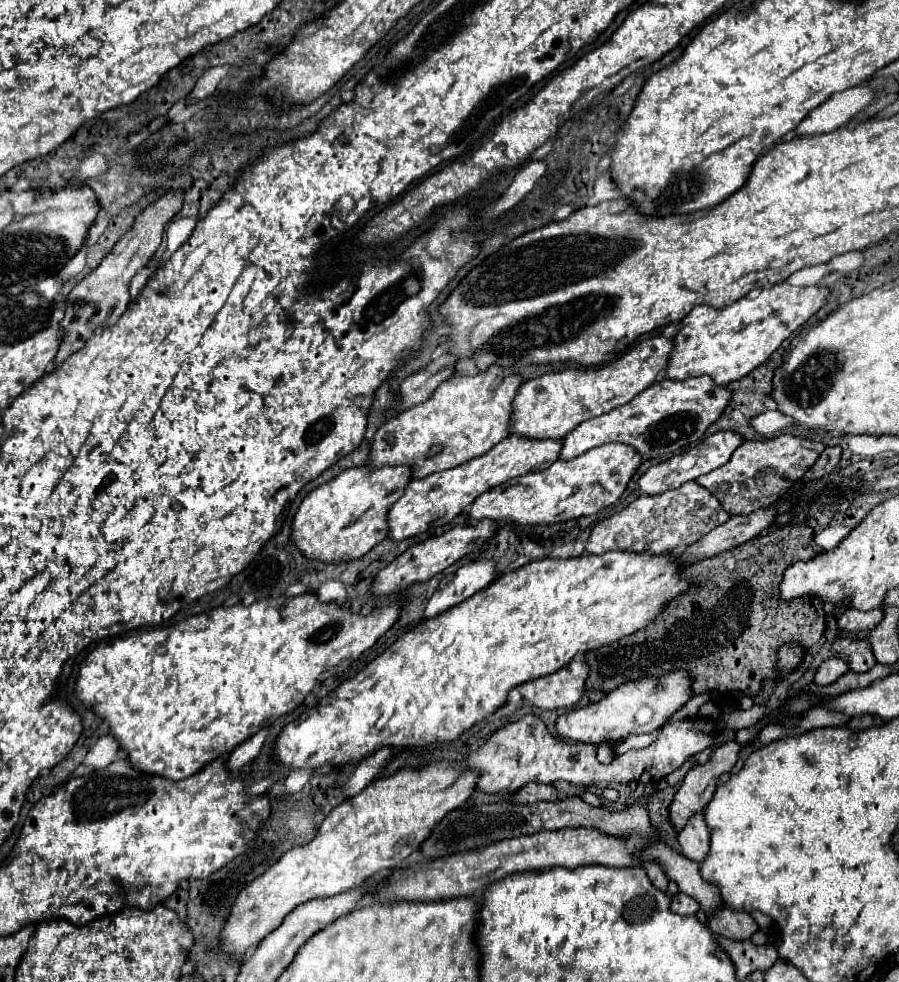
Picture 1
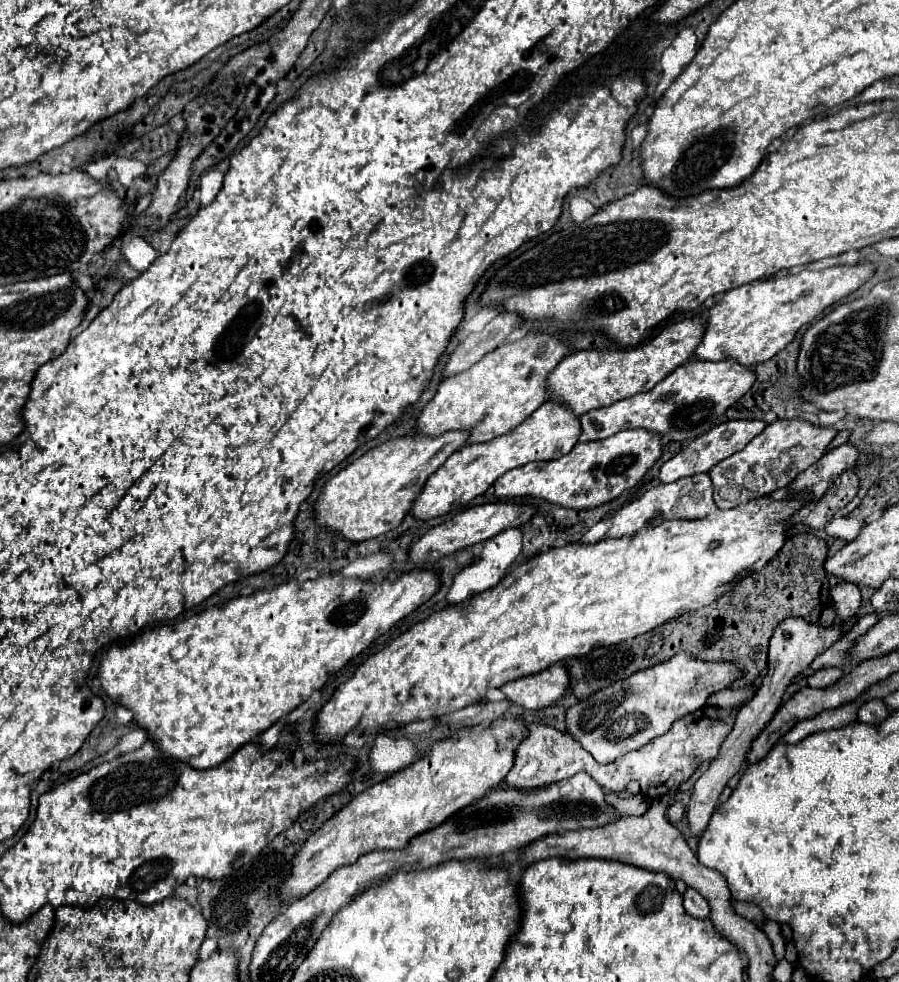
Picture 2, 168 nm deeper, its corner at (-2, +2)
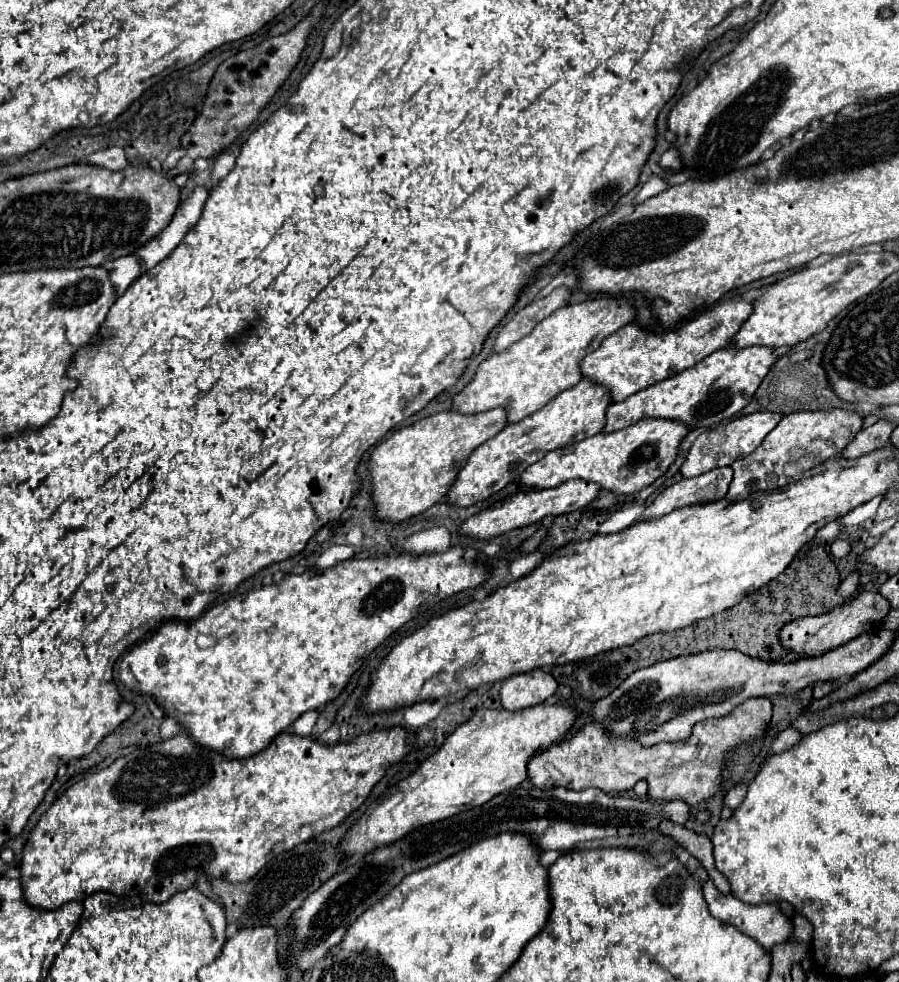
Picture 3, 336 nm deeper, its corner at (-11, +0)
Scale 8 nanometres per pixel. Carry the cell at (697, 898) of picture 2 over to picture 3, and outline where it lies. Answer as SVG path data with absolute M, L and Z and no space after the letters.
M706 881L704 883L704 899L710 907L710 913L728 923L728 925L734 925L738 927L742 933L746 933L748 937L752 937L754 941L758 941L764 949L770 949L772 945L778 945L778 943L784 943L790 939L792 935L792 921L780 911L780 907L776 903L768 903L768 905L748 905L748 903L742 903L740 899L736 899L734 895L722 895L712 881Z

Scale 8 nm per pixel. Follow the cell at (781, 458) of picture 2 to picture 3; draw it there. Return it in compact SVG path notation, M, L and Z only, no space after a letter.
M840 409L804 411L782 417L778 427L760 443L760 447L754 453L730 465L734 469L734 479L730 483L726 499L736 501L758 491L772 491L782 485L798 481L808 469L818 467L826 459L842 453L842 449L856 437L860 427L862 417Z

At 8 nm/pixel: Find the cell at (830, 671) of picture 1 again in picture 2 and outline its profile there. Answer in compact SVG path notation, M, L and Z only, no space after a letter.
M831 667L831 669L821 669L821 671L813 673L807 681L809 681L809 687L813 687L813 689L823 689L823 687L833 685L841 675L843 675L841 669Z

